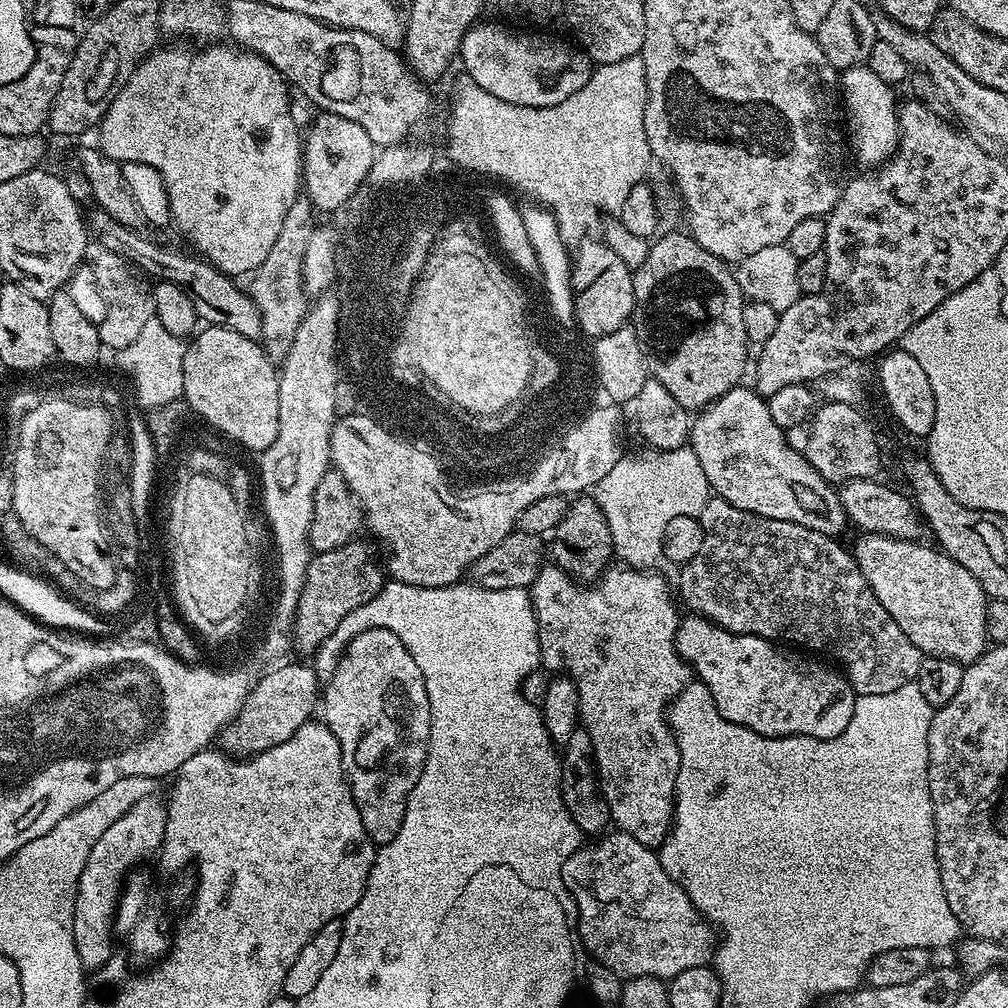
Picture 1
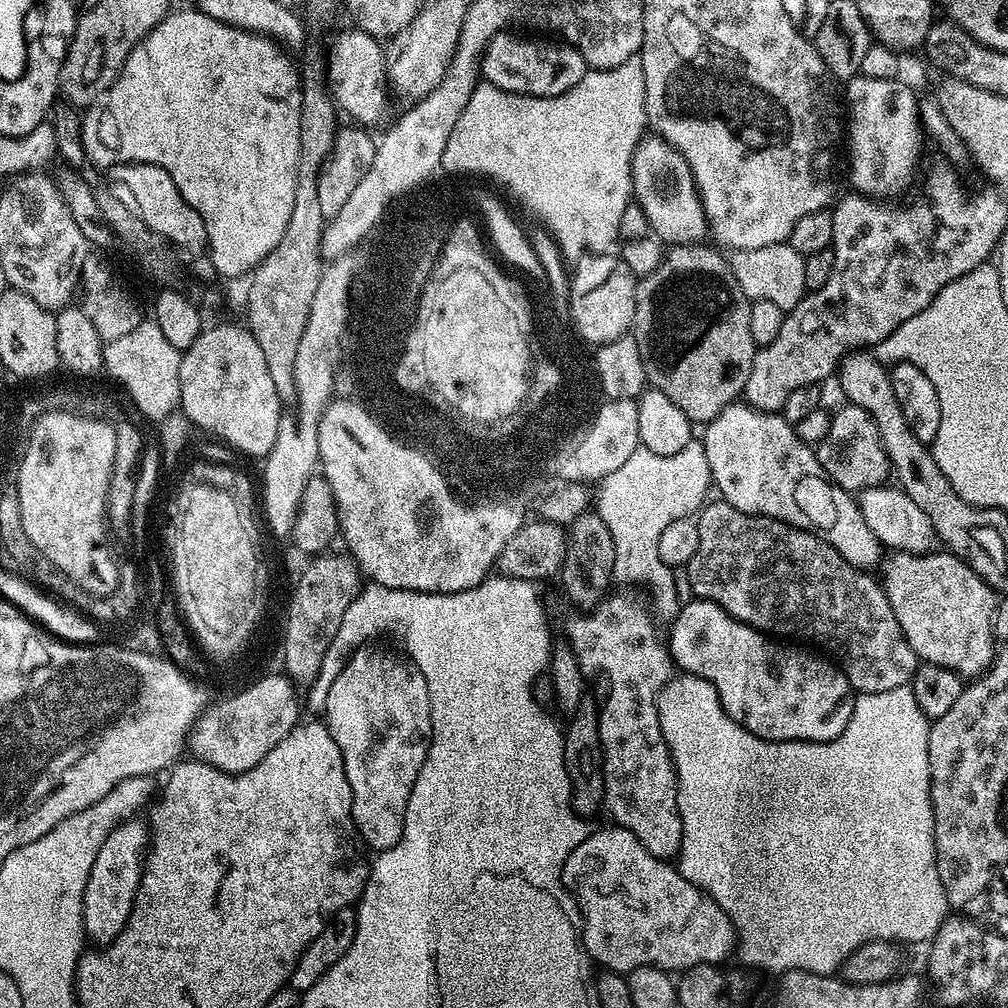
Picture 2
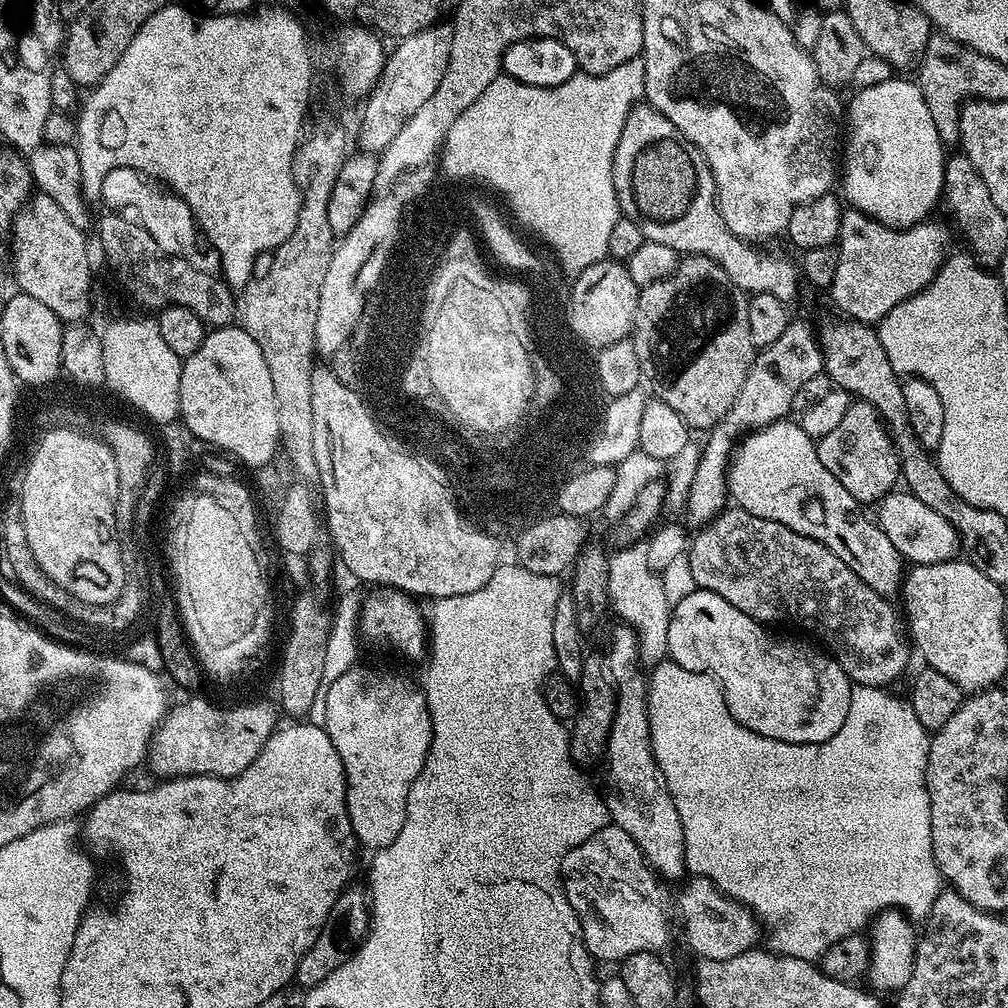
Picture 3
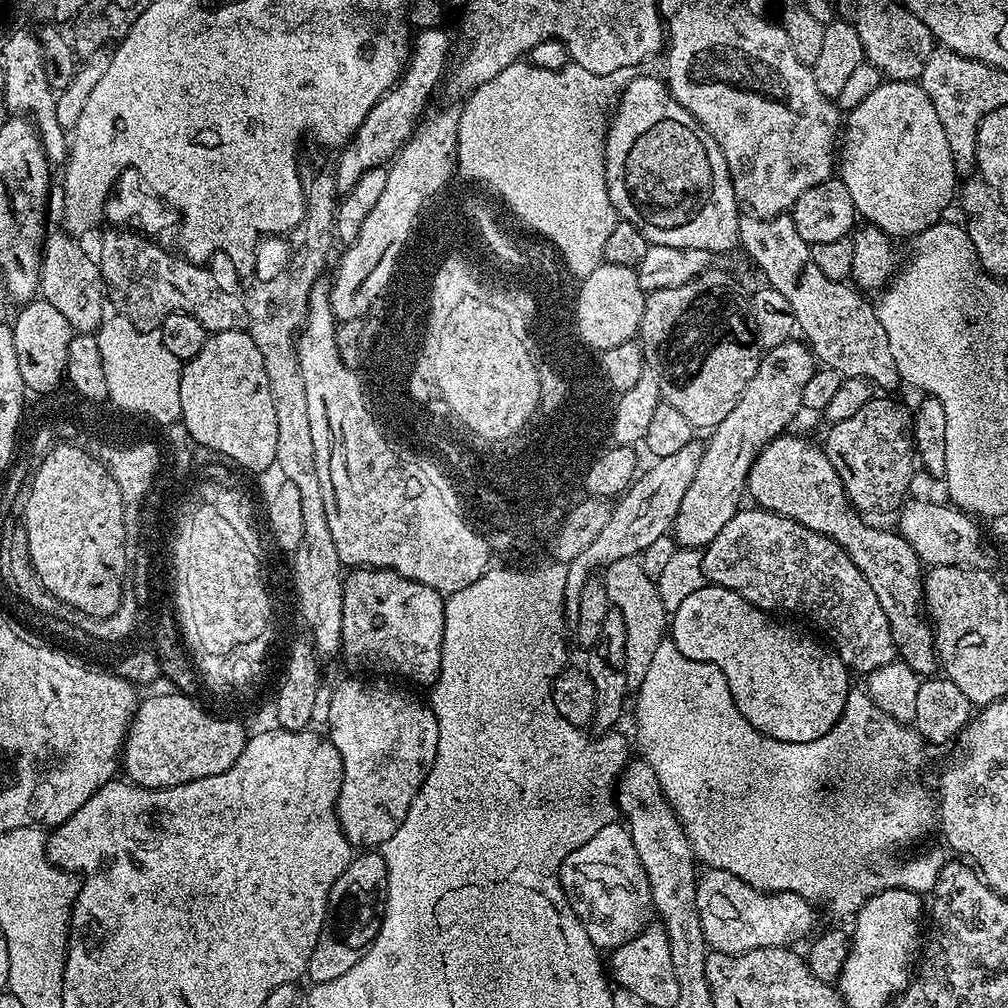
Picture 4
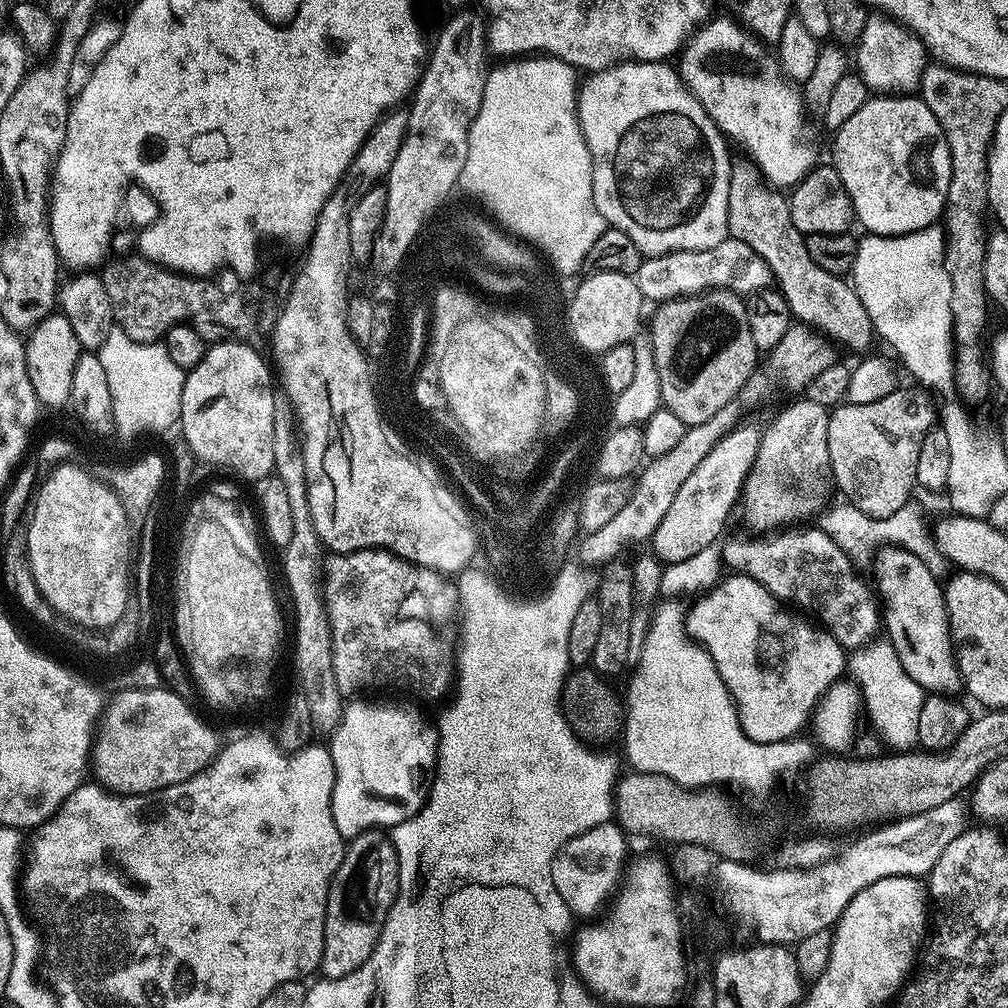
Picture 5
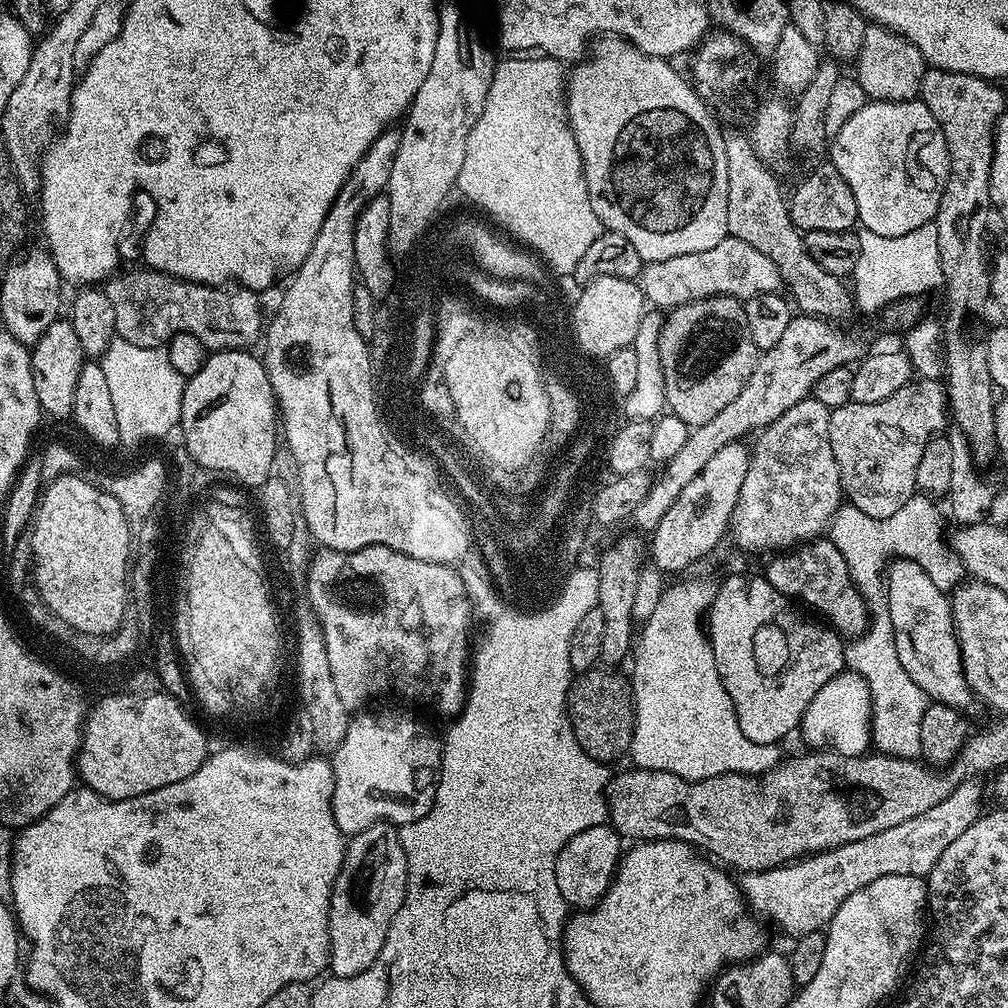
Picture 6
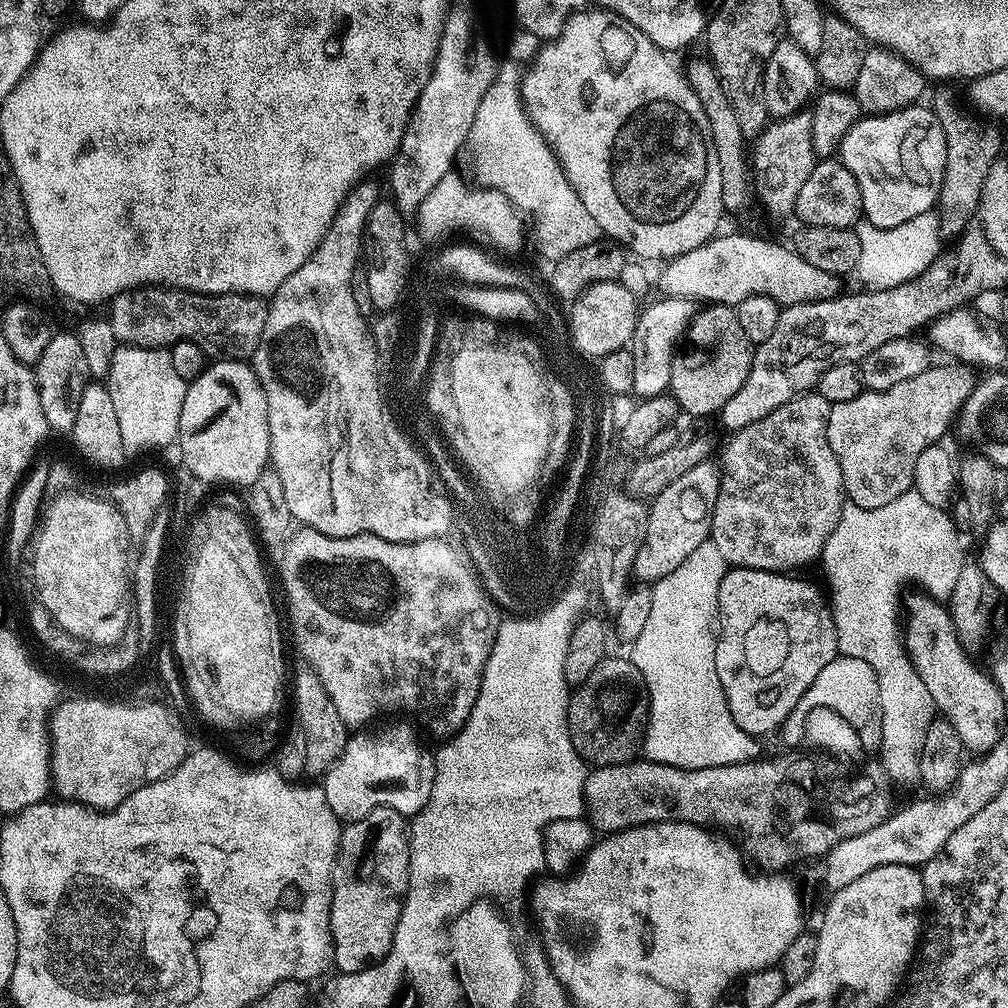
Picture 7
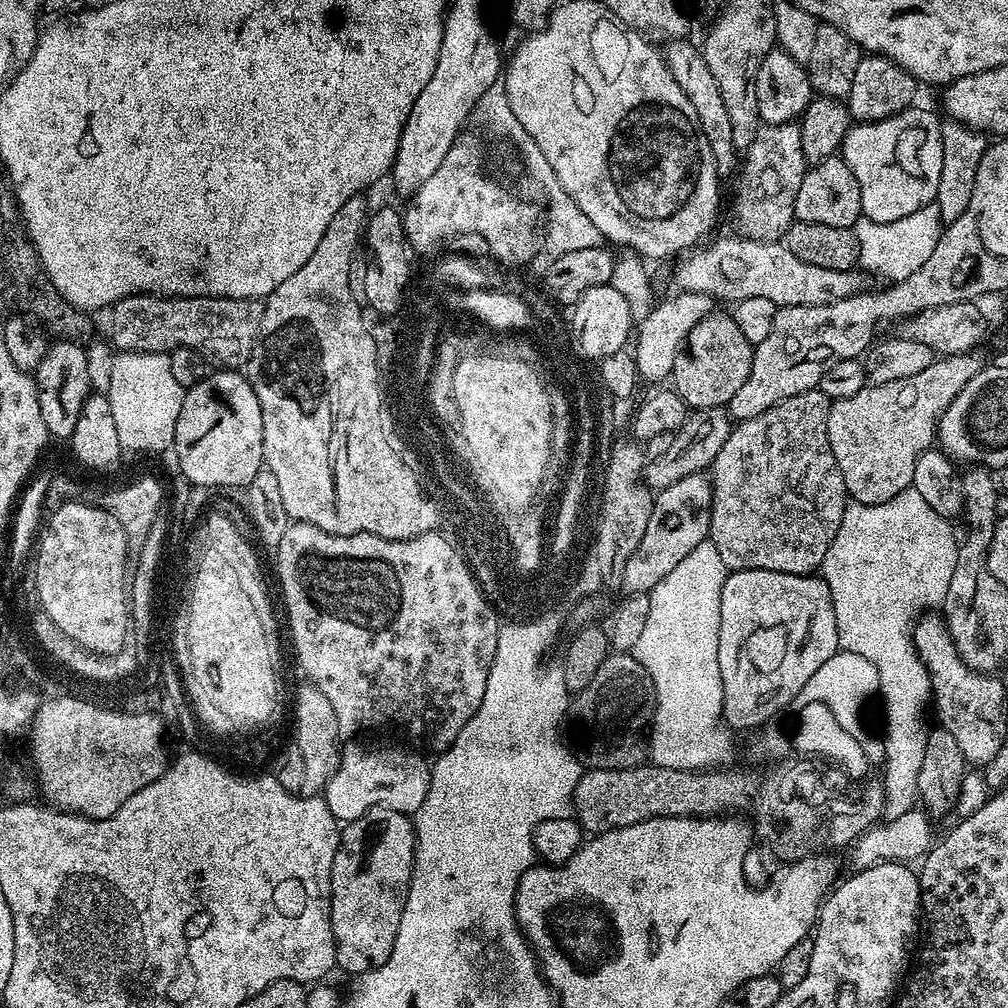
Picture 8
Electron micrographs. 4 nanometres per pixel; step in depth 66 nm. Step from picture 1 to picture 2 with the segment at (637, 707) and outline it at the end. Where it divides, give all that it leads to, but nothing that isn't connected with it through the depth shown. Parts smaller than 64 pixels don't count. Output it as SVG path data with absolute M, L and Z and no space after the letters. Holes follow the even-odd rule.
M618 591L622 592L605 596L597 608L576 614L568 624L566 643L589 677L601 672L608 683L604 704L602 700L598 708L604 755L604 808L650 854L671 861L680 851L682 818L676 801L676 767L662 738L656 696L674 675L672 653L662 632L656 629L657 621L649 605L631 596L631 591Z

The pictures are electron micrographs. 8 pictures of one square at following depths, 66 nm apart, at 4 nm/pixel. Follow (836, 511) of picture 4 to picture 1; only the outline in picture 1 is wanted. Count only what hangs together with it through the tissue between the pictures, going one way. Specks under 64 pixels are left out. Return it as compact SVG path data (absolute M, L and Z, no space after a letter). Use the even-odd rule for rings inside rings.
M737 386L731 388L722 398L699 413L700 416L690 424L690 447L698 454L698 462L702 462L702 470L706 473L708 487L715 495L720 496L730 506L738 506L738 510L746 510L750 514L758 514L762 518L774 518L782 522L794 522L806 526L810 530L818 530L822 534L836 538L848 524L848 515L840 505L840 493L833 485L810 466L799 447L788 444L785 429L770 418L770 410L765 397L755 387Z

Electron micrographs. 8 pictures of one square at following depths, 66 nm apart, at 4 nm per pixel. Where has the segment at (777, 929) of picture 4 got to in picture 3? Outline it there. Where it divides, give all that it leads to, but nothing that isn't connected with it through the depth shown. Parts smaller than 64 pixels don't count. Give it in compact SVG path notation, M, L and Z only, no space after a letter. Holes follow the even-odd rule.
M692 876L684 886L685 888L680 892L680 920L684 923L684 944L696 955L696 958L700 960L734 958L738 954L757 947L756 935L761 935L762 928L747 906L731 900L714 886L714 882L701 876Z

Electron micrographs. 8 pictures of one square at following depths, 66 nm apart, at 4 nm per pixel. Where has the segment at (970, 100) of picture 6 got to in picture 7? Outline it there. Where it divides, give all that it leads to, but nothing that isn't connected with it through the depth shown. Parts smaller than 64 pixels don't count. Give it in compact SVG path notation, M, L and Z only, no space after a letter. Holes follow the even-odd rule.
M936 86L932 92L930 107L942 134L946 138L946 170L940 187L938 215L940 218L940 235L945 241L955 241L966 230L982 198L982 188L990 166L1001 155L1000 132L995 123L981 118L975 111L967 112L956 97L955 87Z

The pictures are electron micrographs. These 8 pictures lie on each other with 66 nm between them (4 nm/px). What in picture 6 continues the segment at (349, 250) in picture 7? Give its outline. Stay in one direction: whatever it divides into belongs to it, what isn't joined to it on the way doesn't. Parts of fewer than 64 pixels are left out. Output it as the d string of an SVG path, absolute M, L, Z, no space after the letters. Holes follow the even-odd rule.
M393 126L387 128L374 143L370 146L370 150L366 150L366 154L352 167L352 173L346 178L346 182L342 186L342 190L338 190L338 194L334 198L334 202L330 206L330 210L326 214L326 218L322 222L322 226L318 230L318 238L314 238L314 246L310 246L310 254L306 254L306 258L302 262L302 266L296 269L292 280L288 284L288 289L284 292L284 301L280 304L280 309L276 312L276 317L271 317L270 323L266 328L266 335L263 337L264 352L262 351L262 359L264 369L270 378L270 386L272 393L276 395L276 406L278 409L278 420L282 425L282 440L288 443L288 452L292 455L292 460L296 463L296 480L300 483L300 492L298 488L298 508L302 513L302 519L306 522L308 531L312 533L312 539L317 545L333 548L334 550L342 550L343 552L353 552L354 550L362 550L366 546L374 546L381 544L390 550L398 550L402 554L406 554L410 558L418 558L426 562L434 562L435 564L455 565L455 560L460 560L468 552L468 544L470 548L470 532L460 521L460 512L445 497L445 493L440 491L434 493L431 491L431 485L428 485L427 479L420 476L418 470L414 470L409 463L403 461L397 453L391 452L388 447L388 440L385 440L382 424L384 420L381 414L375 409L375 402L372 401L372 392L368 389L368 361L365 360L364 346L361 344L363 334L358 327L358 317L356 318L356 308L352 305L352 275L357 275L358 269L355 260L355 226L356 219L362 214L362 210L370 201L383 193L390 182L390 170L394 170L394 158L398 154L398 146L400 145L400 128Z

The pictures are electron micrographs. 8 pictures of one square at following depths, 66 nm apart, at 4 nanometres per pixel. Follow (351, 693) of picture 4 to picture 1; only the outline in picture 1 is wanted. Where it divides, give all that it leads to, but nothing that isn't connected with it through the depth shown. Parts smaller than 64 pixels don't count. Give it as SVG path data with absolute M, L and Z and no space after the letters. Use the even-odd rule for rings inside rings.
M377 628L371 633L370 640L373 644L368 644L365 648L356 648L360 646L349 646L344 649L338 662L338 670L334 670L334 678L330 678L322 688L322 723L330 729L334 734L334 738L338 738L338 746L342 750L342 762L344 763L344 774L348 777L348 784L352 787L352 797L358 806L358 814L362 814L362 826L366 826L366 834L372 839L373 844L379 846L390 842L394 838L394 834L398 834L398 830L402 826L402 818L406 814L406 802L410 798L410 790L414 790L414 782L418 782L418 778L422 774L422 766L426 762L426 754L428 753L428 743L430 742L430 698L426 698L426 682L422 678L422 670L418 670L418 662L414 662L414 658L410 658L410 650L406 650L406 646L402 646L402 642L398 638L398 634L394 634L385 628Z

